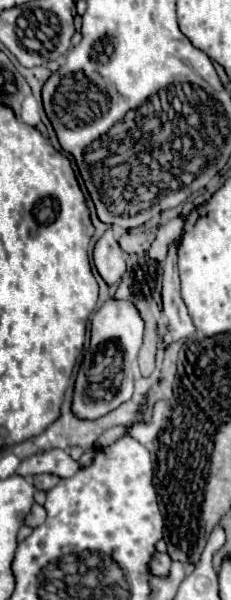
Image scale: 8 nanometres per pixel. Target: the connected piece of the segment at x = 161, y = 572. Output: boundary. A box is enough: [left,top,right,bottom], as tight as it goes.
[150,552,172,578]

